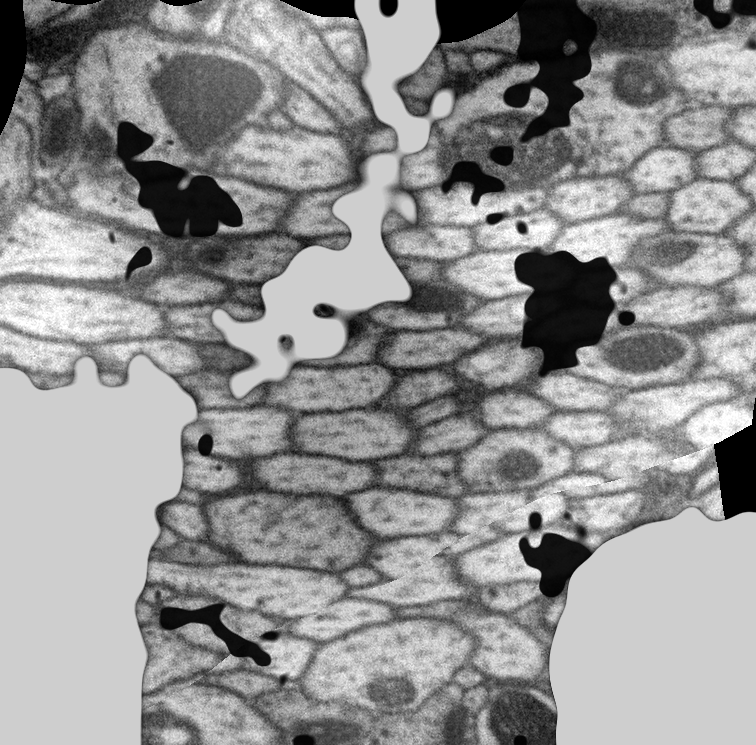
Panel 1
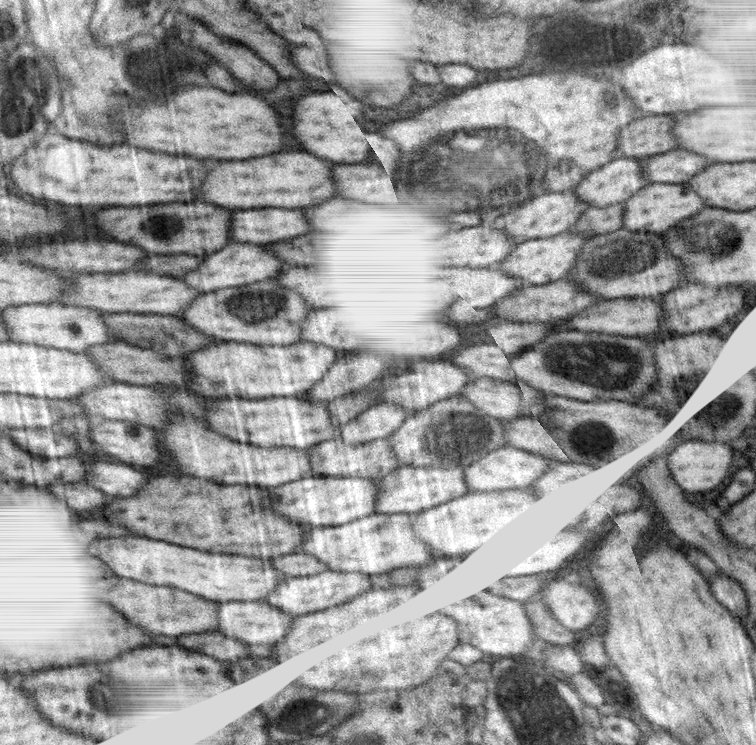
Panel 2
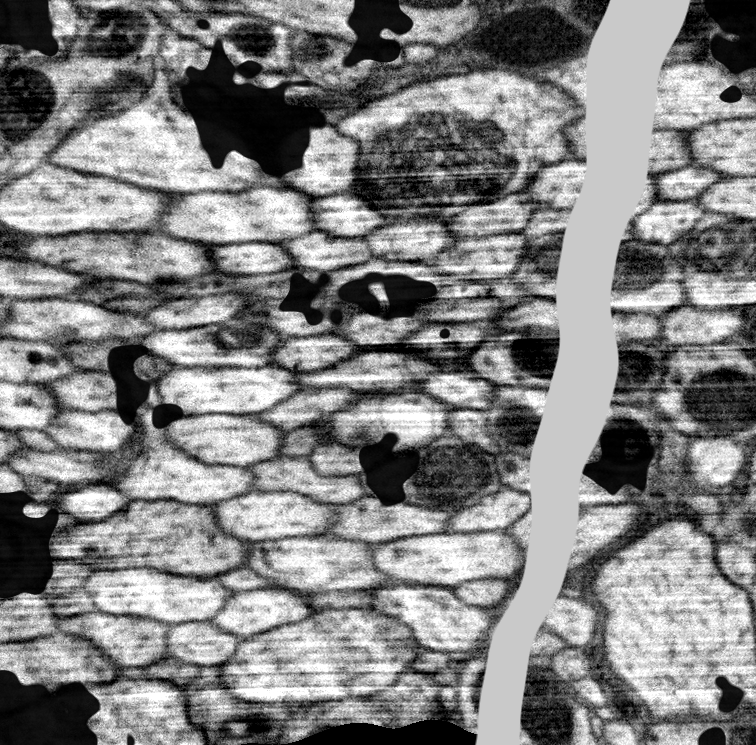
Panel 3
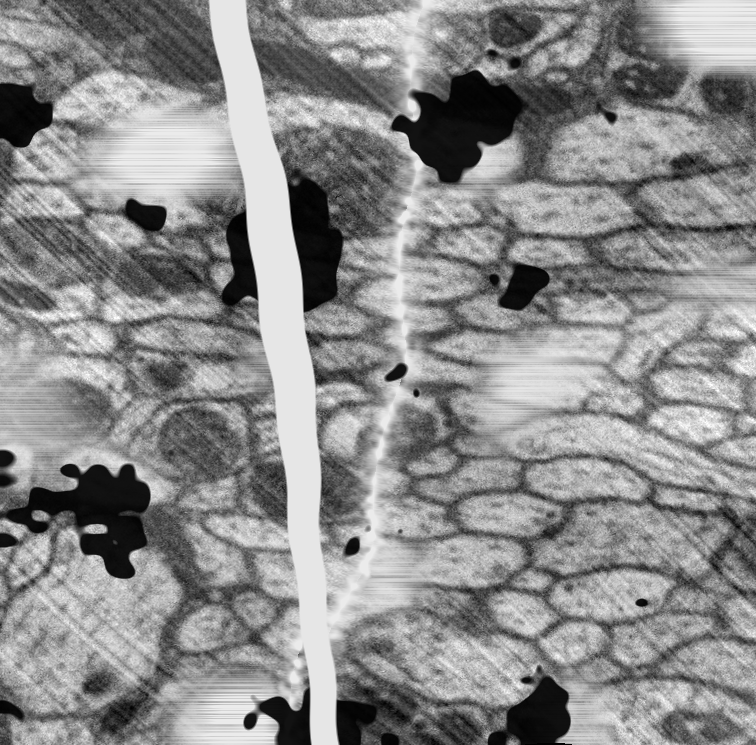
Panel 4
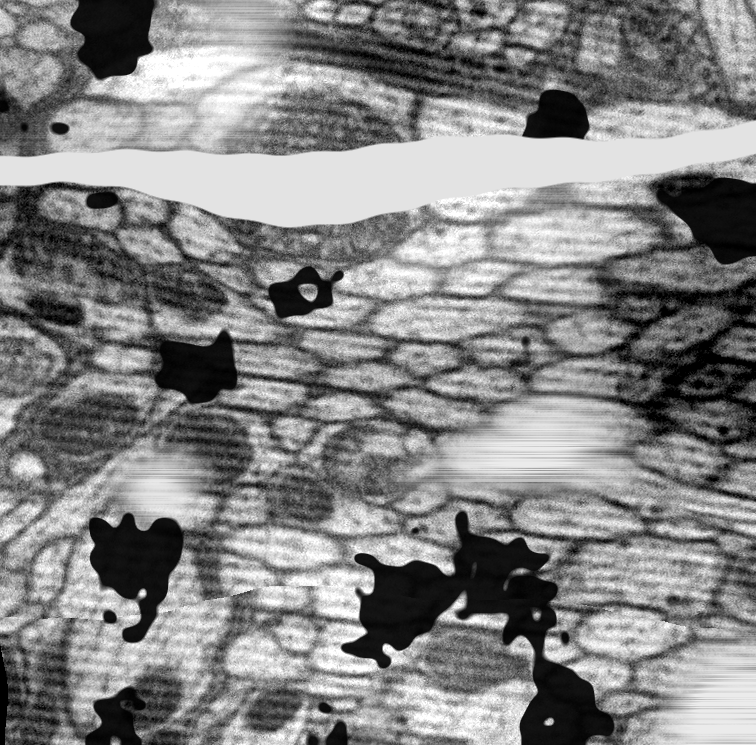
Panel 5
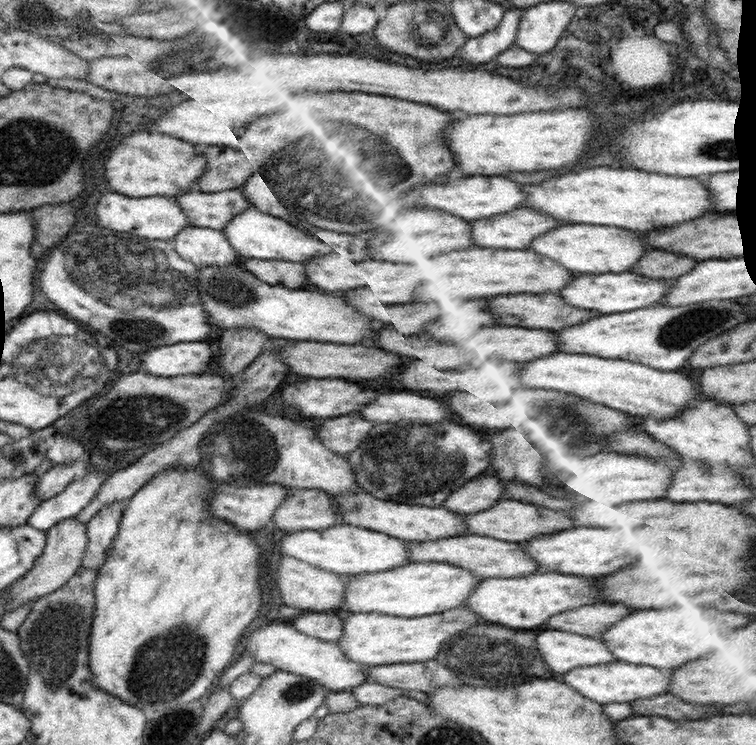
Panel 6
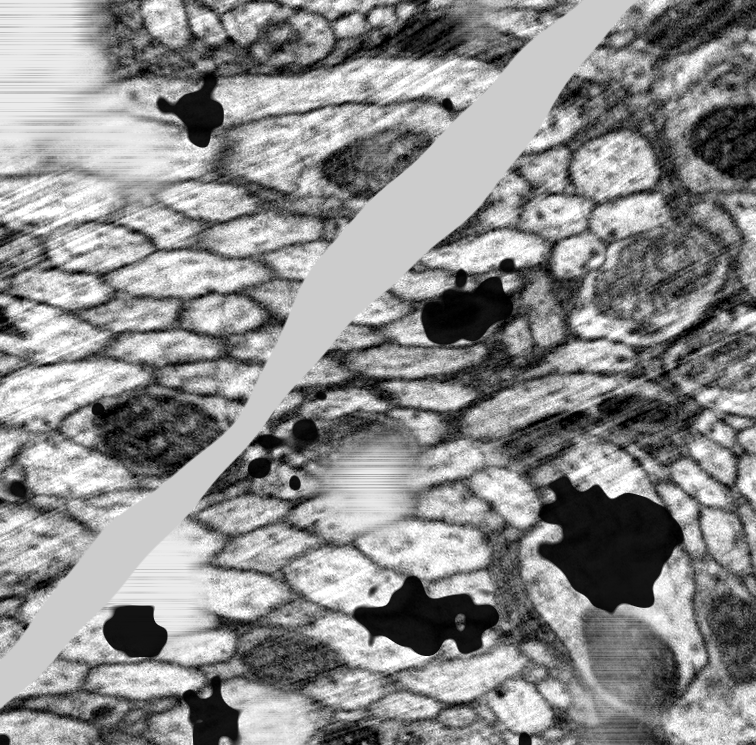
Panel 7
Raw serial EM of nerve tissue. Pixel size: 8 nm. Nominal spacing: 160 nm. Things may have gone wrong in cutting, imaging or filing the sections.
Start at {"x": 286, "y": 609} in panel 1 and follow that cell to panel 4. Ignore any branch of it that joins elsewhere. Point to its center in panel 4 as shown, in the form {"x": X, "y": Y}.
{"x": 616, "y": 596}

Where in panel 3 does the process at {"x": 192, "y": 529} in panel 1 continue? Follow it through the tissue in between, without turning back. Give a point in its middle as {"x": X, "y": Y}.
{"x": 97, "y": 501}

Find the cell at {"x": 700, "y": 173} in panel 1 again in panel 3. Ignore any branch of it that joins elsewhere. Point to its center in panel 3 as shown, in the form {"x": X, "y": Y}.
{"x": 687, "y": 184}

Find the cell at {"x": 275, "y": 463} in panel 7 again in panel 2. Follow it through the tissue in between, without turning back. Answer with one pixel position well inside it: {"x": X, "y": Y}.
{"x": 379, "y": 422}

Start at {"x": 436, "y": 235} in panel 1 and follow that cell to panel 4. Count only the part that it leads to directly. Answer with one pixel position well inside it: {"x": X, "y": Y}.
{"x": 482, "y": 246}

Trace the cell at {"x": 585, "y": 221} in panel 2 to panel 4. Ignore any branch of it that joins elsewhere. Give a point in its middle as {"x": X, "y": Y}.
{"x": 191, "y": 247}

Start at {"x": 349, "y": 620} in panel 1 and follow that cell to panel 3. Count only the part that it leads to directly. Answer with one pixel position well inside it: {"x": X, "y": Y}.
{"x": 245, "y": 615}

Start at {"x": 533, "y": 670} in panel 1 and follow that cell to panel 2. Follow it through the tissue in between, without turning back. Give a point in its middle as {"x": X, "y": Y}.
{"x": 498, "y": 626}

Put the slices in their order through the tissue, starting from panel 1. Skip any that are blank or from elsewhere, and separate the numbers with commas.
1, 2, 3, 4, 5, 6, 7

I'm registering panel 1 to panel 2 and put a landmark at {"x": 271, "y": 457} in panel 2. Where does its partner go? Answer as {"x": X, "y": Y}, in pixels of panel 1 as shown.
{"x": 304, "y": 470}

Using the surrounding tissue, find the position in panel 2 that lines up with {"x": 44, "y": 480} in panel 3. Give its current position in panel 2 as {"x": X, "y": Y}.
{"x": 42, "y": 447}

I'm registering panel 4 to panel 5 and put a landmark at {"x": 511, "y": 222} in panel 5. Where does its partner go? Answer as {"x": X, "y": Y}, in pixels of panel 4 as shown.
{"x": 541, "y": 188}

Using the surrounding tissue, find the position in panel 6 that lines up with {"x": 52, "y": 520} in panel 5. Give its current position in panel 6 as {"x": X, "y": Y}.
{"x": 85, "y": 509}

